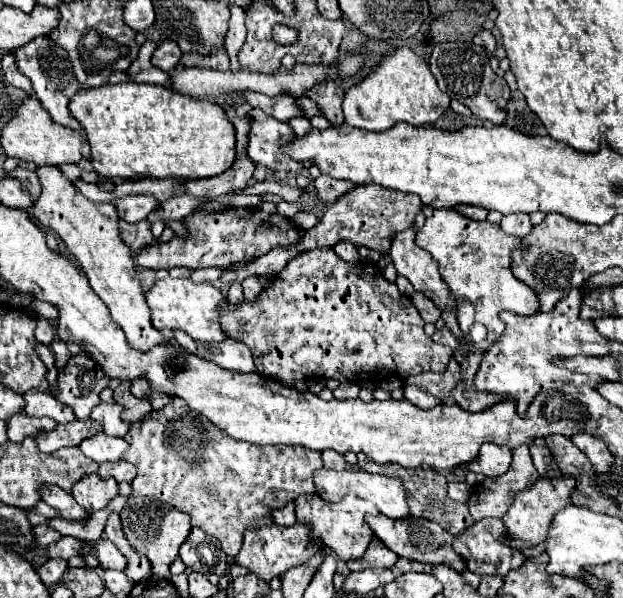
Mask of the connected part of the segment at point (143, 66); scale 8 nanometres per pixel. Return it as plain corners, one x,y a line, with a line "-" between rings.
146,40
140,46
140,54
138,58
132,62
132,66
128,68
128,74
134,82
152,82
152,84
160,84
160,86
170,86
172,84
172,76
168,72
164,72
156,68
151,63
151,56
157,47
156,42

